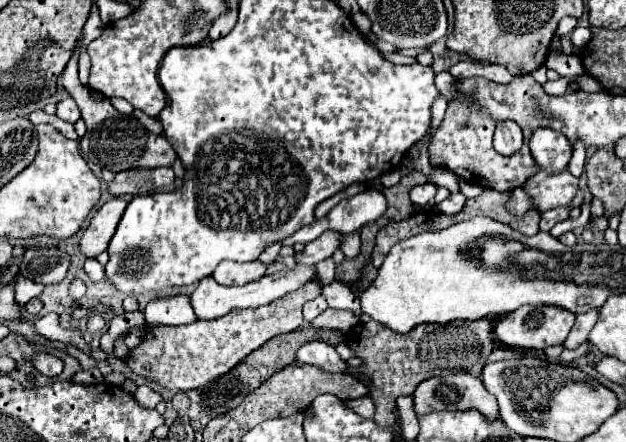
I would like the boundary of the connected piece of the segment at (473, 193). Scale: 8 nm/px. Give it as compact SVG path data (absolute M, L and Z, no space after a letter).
M457 178L459 180L459 188L461 188L461 194L465 198L477 198L481 192L483 192L483 186L477 186L477 184L471 184L471 182L465 182L463 178Z

